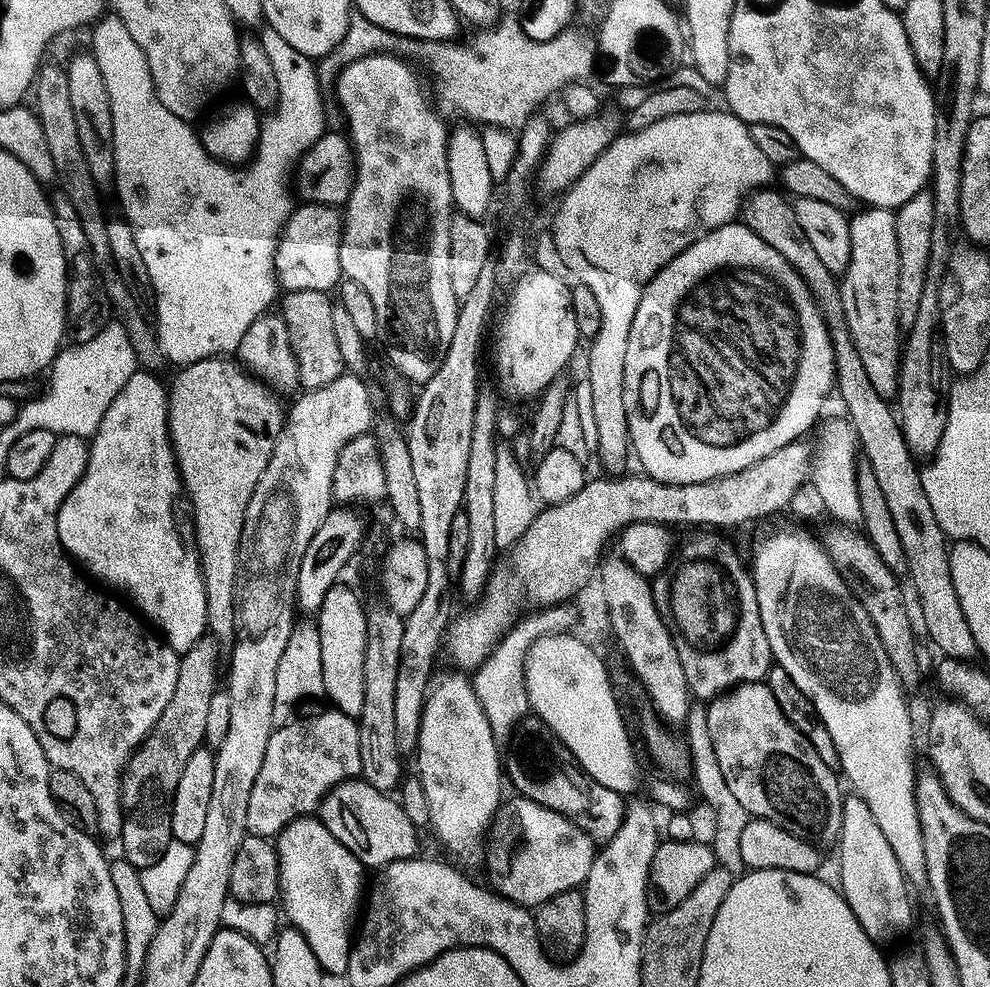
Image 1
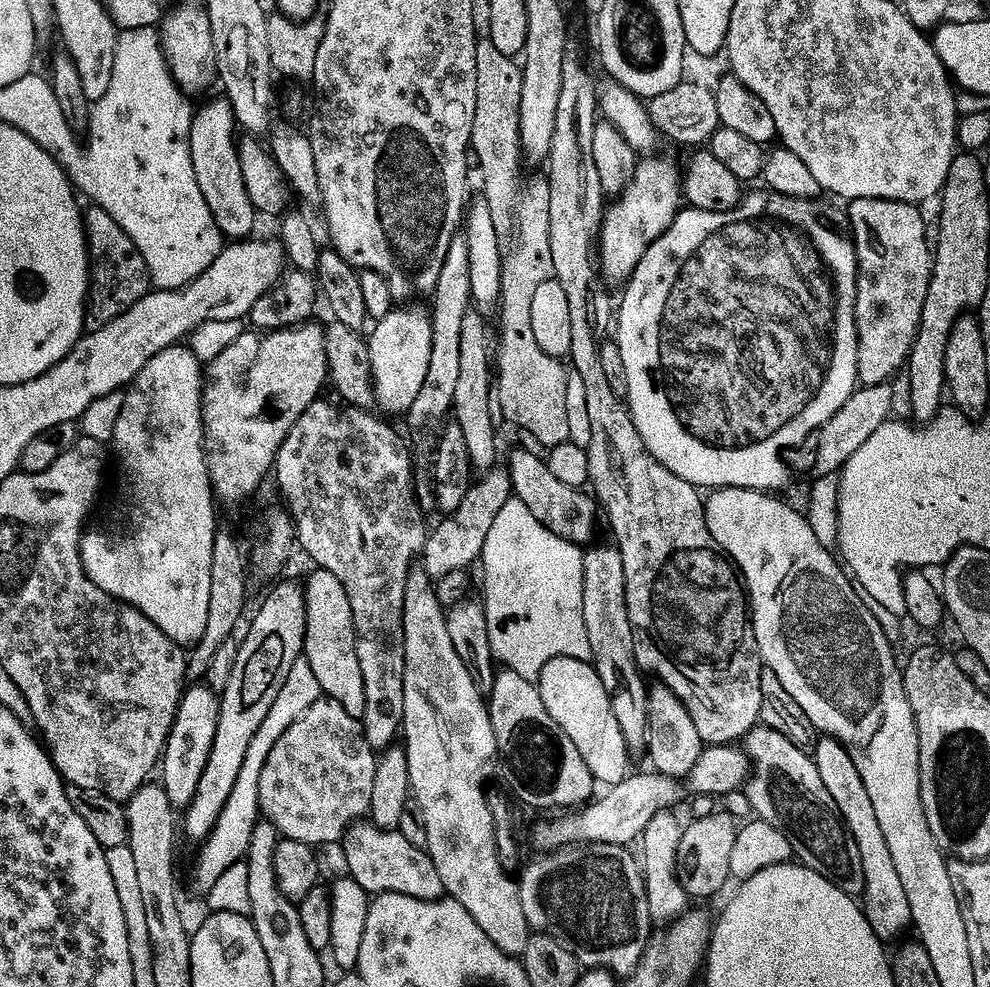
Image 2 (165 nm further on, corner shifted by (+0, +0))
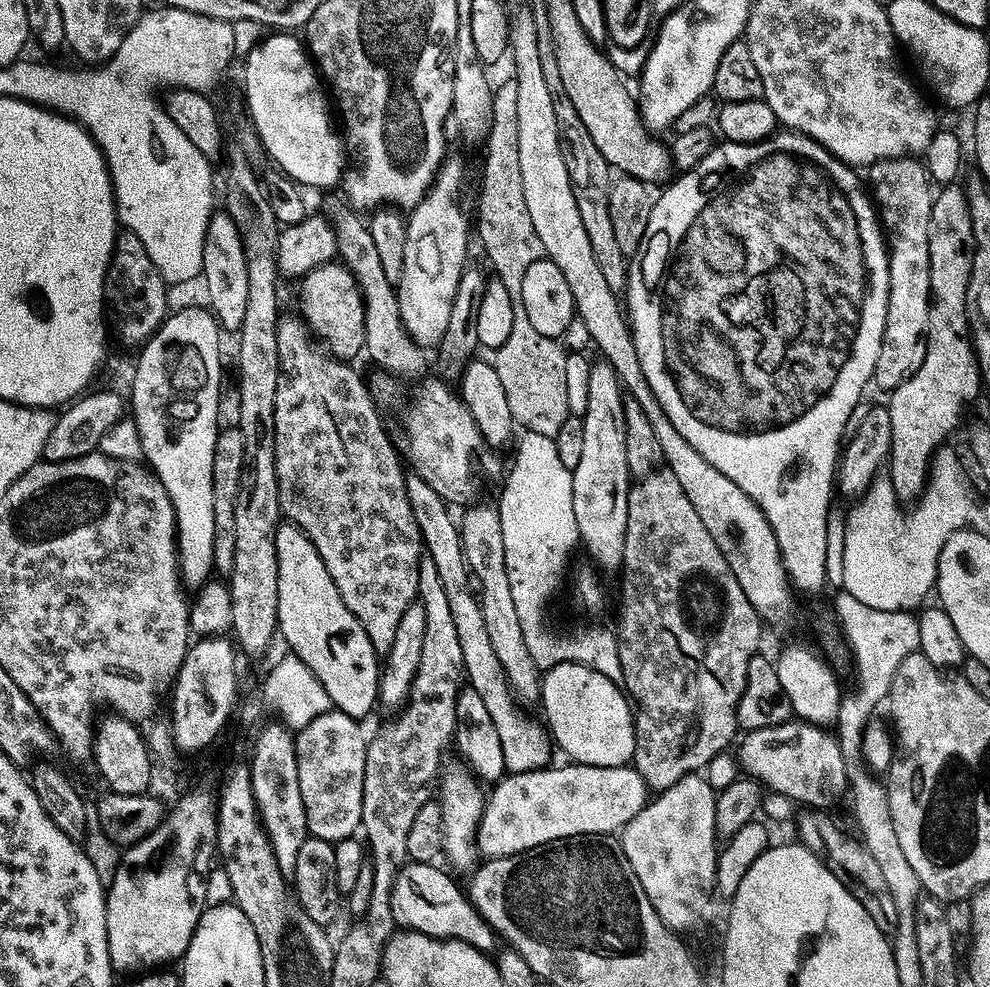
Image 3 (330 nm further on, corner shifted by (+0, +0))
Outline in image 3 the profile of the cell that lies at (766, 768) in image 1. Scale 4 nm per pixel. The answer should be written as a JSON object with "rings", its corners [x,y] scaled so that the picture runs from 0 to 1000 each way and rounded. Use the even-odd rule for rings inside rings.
{"rings":[[[832,821],[809,822],[806,827],[807,854],[819,861],[861,903],[863,910],[871,914],[871,922],[883,930],[883,938],[887,938],[887,942],[901,946],[907,938],[907,925],[890,878],[883,873],[874,855],[865,849],[860,851],[836,826]]]}

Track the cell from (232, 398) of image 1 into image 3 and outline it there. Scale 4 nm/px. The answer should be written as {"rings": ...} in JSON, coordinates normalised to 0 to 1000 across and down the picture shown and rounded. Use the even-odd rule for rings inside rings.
{"rings":[[[334,265],[324,267],[323,271],[312,276],[310,280],[306,281],[305,288],[307,288],[303,294],[307,299],[305,320],[312,333],[317,337],[318,343],[340,365],[359,366],[359,361],[368,357],[368,304],[364,300],[364,291],[360,288],[359,281],[349,271]]]}

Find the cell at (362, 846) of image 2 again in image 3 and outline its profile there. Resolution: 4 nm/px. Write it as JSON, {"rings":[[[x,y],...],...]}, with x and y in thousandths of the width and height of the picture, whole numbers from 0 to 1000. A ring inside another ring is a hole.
{"rings":[[[409,874],[400,884],[400,893],[394,906],[396,929],[405,941],[425,944],[443,952],[466,952],[493,967],[503,955],[497,939],[483,926],[483,922],[473,913],[470,901],[465,900],[439,874]]]}

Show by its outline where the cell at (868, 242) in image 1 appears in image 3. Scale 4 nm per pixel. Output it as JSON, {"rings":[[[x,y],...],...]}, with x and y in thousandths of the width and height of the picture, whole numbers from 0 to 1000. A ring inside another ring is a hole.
{"rings":[[[906,160],[903,162],[886,162],[876,171],[879,184],[879,199],[887,212],[888,224],[897,249],[898,263],[898,304],[895,330],[891,342],[891,355],[883,371],[881,384],[884,392],[889,392],[893,399],[899,399],[911,387],[915,387],[931,371],[933,362],[933,337],[937,335],[937,310],[941,306],[939,294],[939,217],[943,202],[943,186],[939,175],[932,165],[925,160]]]}

